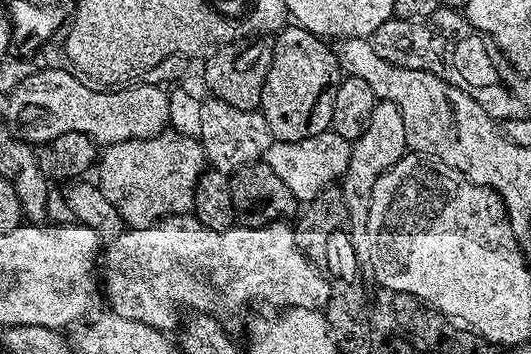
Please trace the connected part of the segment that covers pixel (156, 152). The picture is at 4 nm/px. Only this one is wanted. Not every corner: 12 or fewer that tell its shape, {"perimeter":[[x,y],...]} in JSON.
{"perimeter":[[202,141],[111,144],[96,183],[131,228],[194,207]]}

